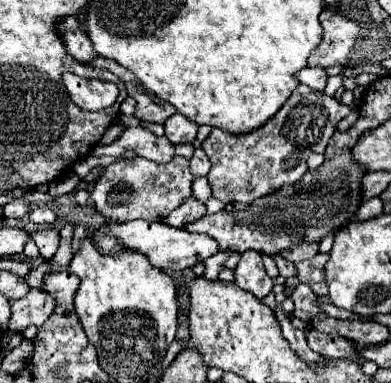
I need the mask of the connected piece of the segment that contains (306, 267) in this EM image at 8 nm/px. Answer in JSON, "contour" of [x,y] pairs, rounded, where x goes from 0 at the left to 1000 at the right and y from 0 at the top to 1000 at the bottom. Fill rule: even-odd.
{"contour":[[[808,663],[798,684],[762,684],[762,731],[798,747],[803,768],[824,783],[839,783],[839,742],[829,715],[829,689],[839,684],[839,663]]]}

